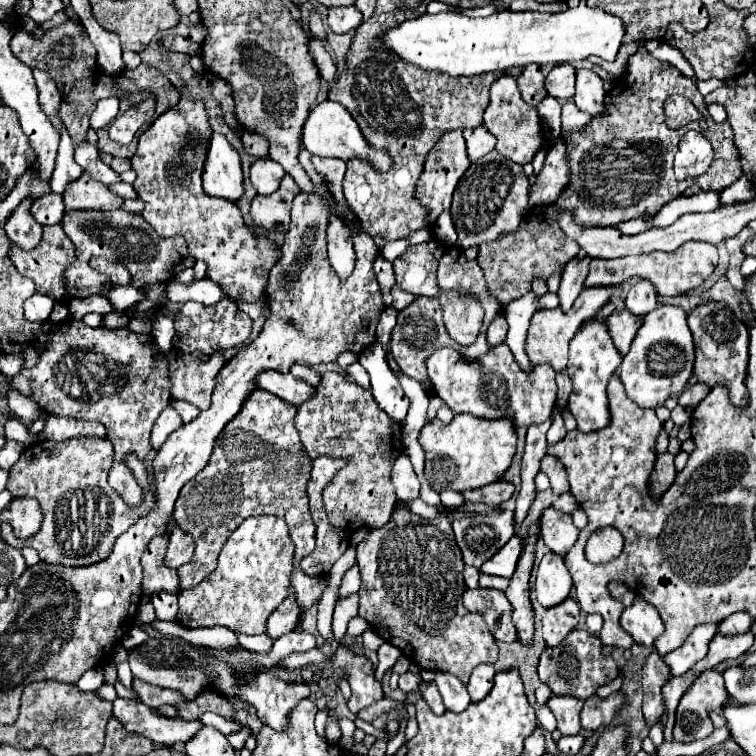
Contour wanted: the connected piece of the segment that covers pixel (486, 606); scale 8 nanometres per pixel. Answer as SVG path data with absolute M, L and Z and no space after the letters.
M475 588L463 592L463 606L469 612L481 614L497 642L515 642L517 632L511 620L511 604L501 590Z

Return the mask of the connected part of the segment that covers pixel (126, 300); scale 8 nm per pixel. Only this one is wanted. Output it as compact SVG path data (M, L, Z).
M113 286L105 296L115 306L115 312L123 314L127 308L131 308L133 304L137 304L139 300L143 300L145 294L147 294L145 290L137 290L133 286Z

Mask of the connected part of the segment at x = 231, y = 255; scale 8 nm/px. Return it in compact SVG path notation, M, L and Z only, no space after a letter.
M185 84L179 86L177 90L181 96L179 104L175 104L173 108L163 112L159 118L155 118L155 122L139 136L139 148L131 158L133 170L137 172L137 180L133 186L139 198L145 202L143 218L157 230L159 236L175 236L175 234L183 236L187 240L191 256L207 264L207 278L219 284L225 296L233 298L235 302L259 302L267 298L265 288L267 288L269 272L277 264L281 250L275 248L273 240L261 238L255 232L251 232L251 228L243 222L243 216L237 204L231 204L223 198L211 198L203 192L203 186L201 186L203 160L207 158L207 144L211 142L213 128L209 124L209 116L203 100L193 98L185 90Z

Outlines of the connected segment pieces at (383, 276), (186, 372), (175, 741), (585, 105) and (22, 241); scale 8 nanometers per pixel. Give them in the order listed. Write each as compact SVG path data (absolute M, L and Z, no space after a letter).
M383 256L375 258L375 276L379 282L379 288L383 288L383 304L385 308L389 308L393 304L393 296L391 296L391 288L395 286L395 272L393 272L393 264L389 260L385 260Z
M171 350L167 354L169 376L171 376L171 396L177 400L187 400L199 410L207 410L211 404L211 394L215 388L215 378L227 364L225 354L219 350L207 362L181 350Z
M117 698L113 702L113 716L127 728L127 732L141 734L153 744L183 748L183 744L203 726L199 720L187 722L181 718L165 718L153 712L143 702Z
M577 70L577 92L573 96L573 102L579 110L591 114L593 118L605 116L607 104L605 104L605 88L603 80L591 72L591 70Z
M23 200L23 204L19 204L19 208L11 214L11 218L5 222L5 232L11 238L13 244L17 244L23 250L31 250L41 242L41 228L39 224L31 218L29 210L31 210L33 200Z

